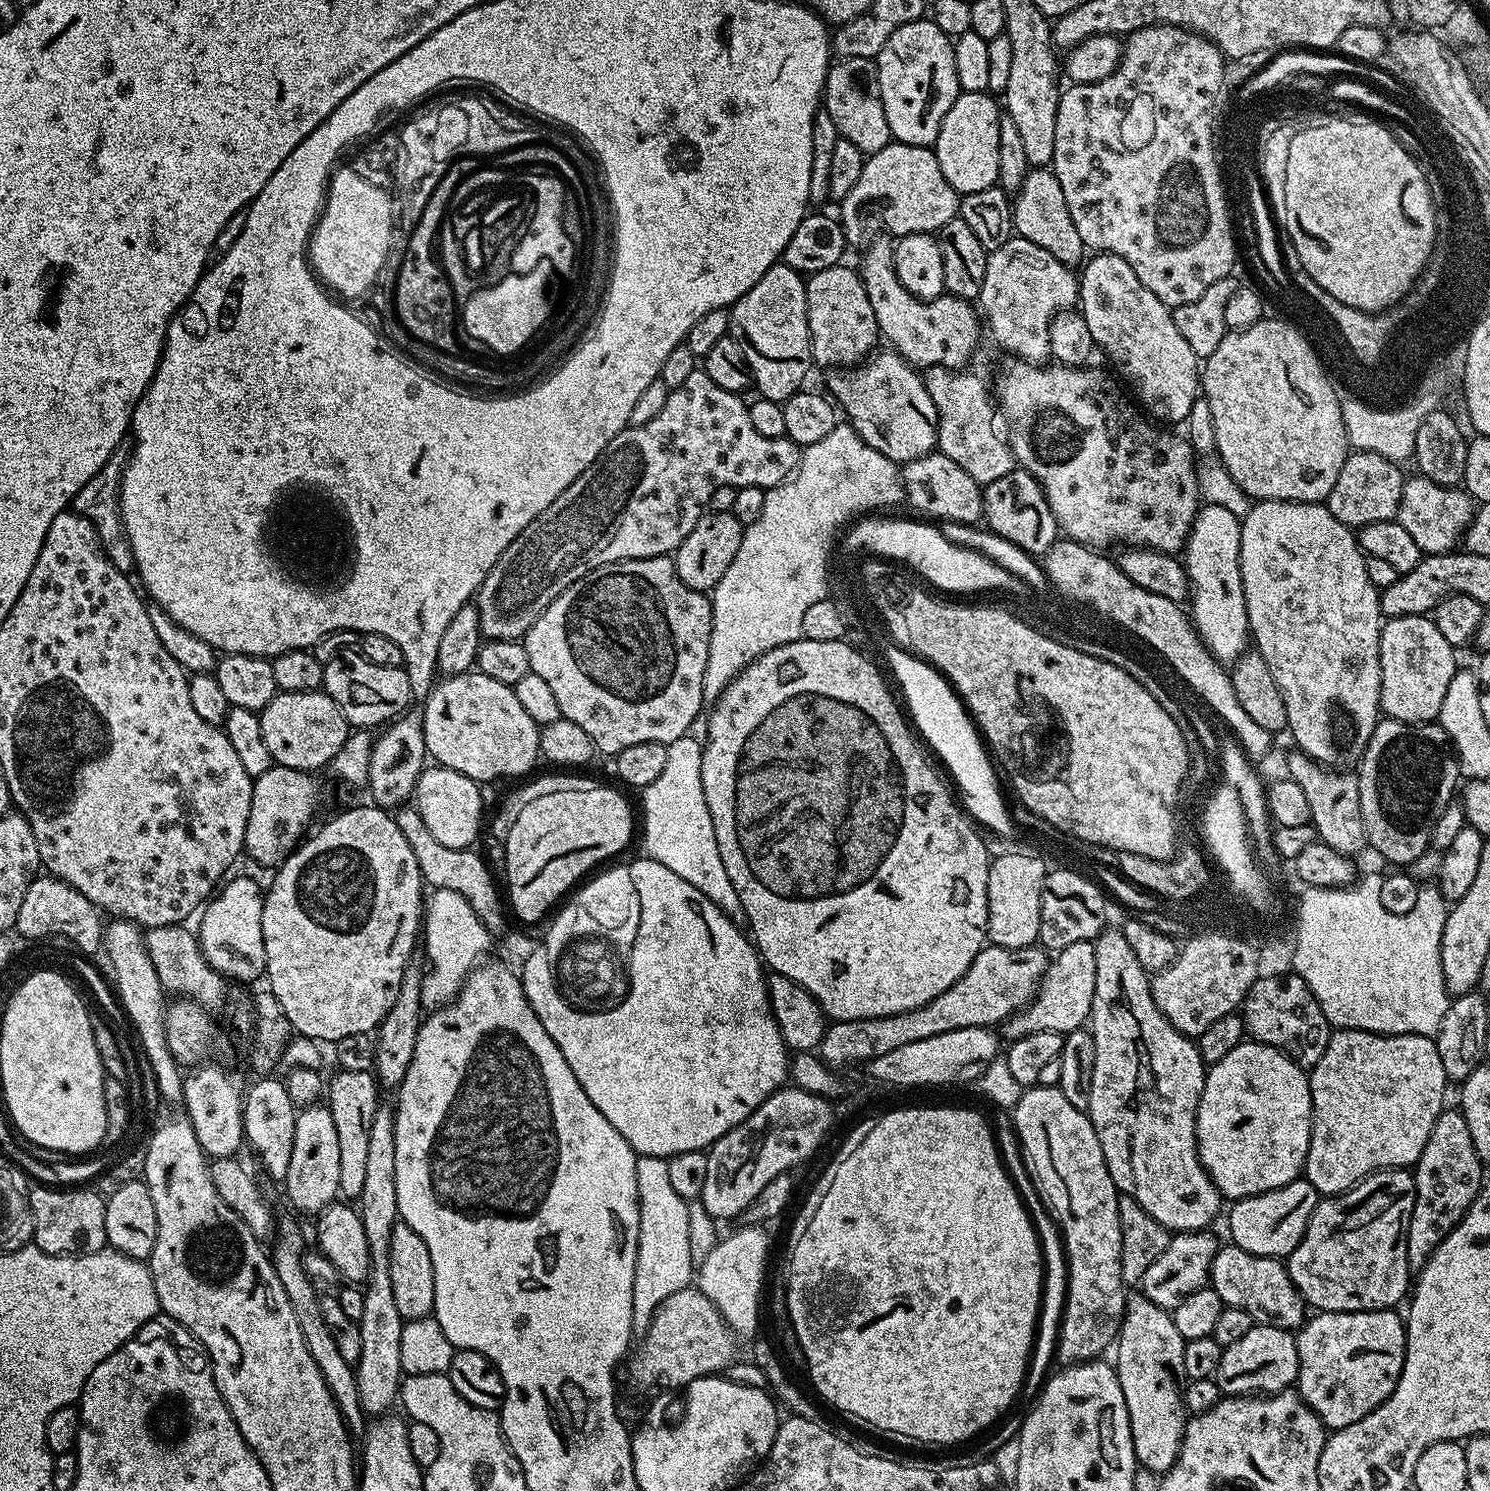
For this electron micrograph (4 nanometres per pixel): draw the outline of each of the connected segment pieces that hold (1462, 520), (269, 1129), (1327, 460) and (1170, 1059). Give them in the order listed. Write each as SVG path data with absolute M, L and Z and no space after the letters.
M1419 474L1409 475L1398 503L1398 523L1418 542L1421 553L1437 556L1453 551L1463 541L1464 531L1472 524L1474 501L1463 487L1447 488Z
M260 1078L252 1089L247 1089L244 1101L244 1139L247 1147L256 1151L268 1176L283 1182L286 1170L290 1170L290 1154L294 1154L294 1130L298 1105L290 1098L288 1085L283 1079Z
M1265 318L1249 328L1237 328L1229 330L1218 345L1218 350L1210 354L1208 360L1202 364L1202 400L1208 403L1208 416L1212 419L1212 436L1216 439L1216 452L1219 463L1238 482L1238 486L1253 501L1262 500L1297 500L1299 504L1314 504L1327 501L1328 495L1334 487L1334 482L1338 479L1339 471L1342 470L1343 463L1346 462L1350 445L1346 426L1344 425L1344 409L1341 397L1336 397L1337 385L1333 377L1326 371L1321 357L1313 342L1295 323L1287 324L1284 320L1271 320Z
M1105 927L1104 931L1096 937L1093 948L1096 981L1094 982L1090 1031L1094 1038L1094 1062L1092 1063L1092 1077L1090 1078L1090 1102L1086 1111L1094 1130L1098 1134L1098 1142L1102 1146L1102 1154L1106 1166L1110 1170L1110 1178L1120 1180L1120 1192L1126 1188L1188 1188L1188 1204L1222 1204L1221 1194L1206 1174L1196 1149L1196 1115L1198 1114L1198 1102L1202 1098L1202 1086L1206 1075L1206 1065L1200 1056L1197 1041L1183 1036L1164 1017L1162 1010L1158 1010L1158 1006L1152 997L1149 973L1145 972L1142 966L1138 966L1138 960L1134 958L1134 950L1130 950L1130 945L1127 944L1124 933L1119 927Z

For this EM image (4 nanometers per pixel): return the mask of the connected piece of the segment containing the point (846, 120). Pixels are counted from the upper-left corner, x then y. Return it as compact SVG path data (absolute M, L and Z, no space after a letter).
M866 58L837 59L828 69L824 83L822 108L834 118L834 126L840 131L840 138L854 142L858 150L871 154L893 143L890 122L886 122L886 110L882 110L880 88L876 85L874 64Z

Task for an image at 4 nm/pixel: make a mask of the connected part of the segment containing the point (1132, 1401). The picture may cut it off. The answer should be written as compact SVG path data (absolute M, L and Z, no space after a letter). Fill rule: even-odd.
M1142 1294L1135 1295L1129 1295L1124 1306L1124 1321L1114 1344L1114 1367L1122 1386L1122 1398L1126 1398L1137 1465L1155 1474L1163 1474L1174 1466L1184 1437L1186 1409L1182 1391L1182 1350L1186 1338L1178 1334L1178 1326L1169 1309L1150 1302L1150 1298Z

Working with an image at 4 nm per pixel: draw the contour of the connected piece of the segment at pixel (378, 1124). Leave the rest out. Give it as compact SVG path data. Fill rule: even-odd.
M377 1107L374 1122L370 1122L370 1138L367 1145L367 1171L364 1188L358 1197L358 1211L363 1219L363 1230L366 1231L367 1244L370 1246L371 1270L364 1282L363 1301L365 1309L360 1319L359 1333L362 1339L362 1356L355 1365L356 1381L359 1388L359 1400L363 1410L370 1416L385 1415L392 1404L395 1405L399 1395L399 1387L403 1372L401 1370L401 1330L404 1321L398 1314L398 1306L394 1301L393 1287L390 1281L389 1242L393 1226L398 1222L397 1210L397 1179L394 1178L394 1134L396 1133L396 1113L391 1107Z

